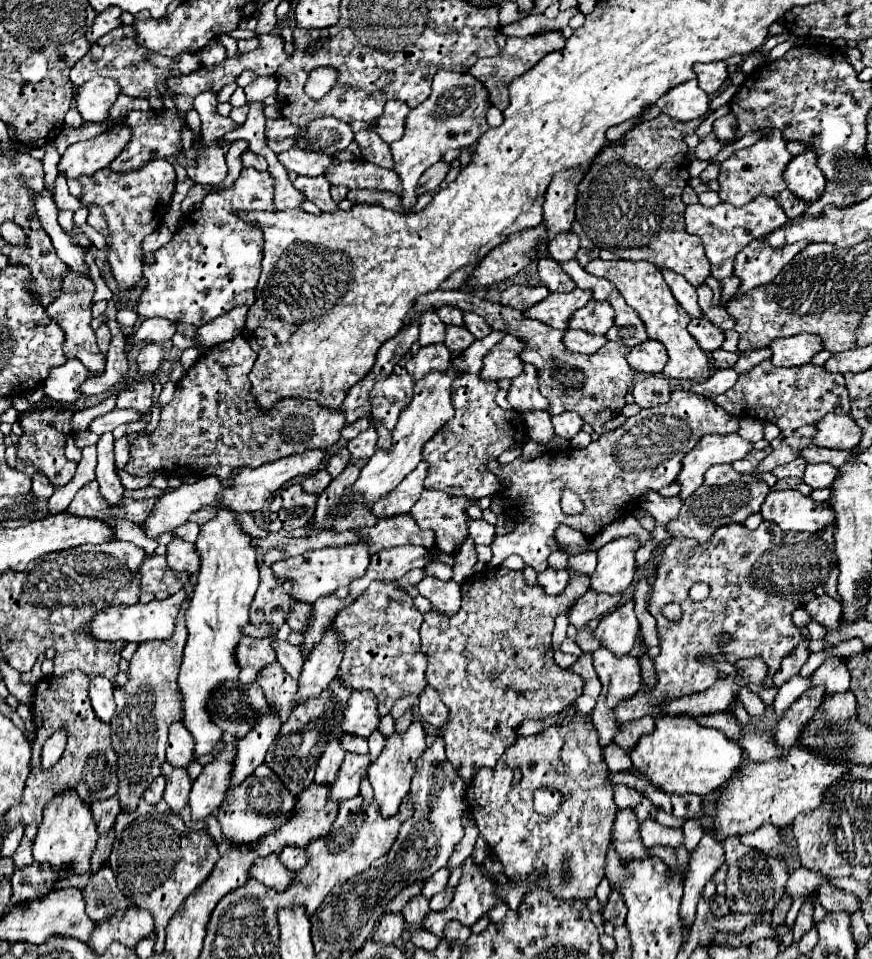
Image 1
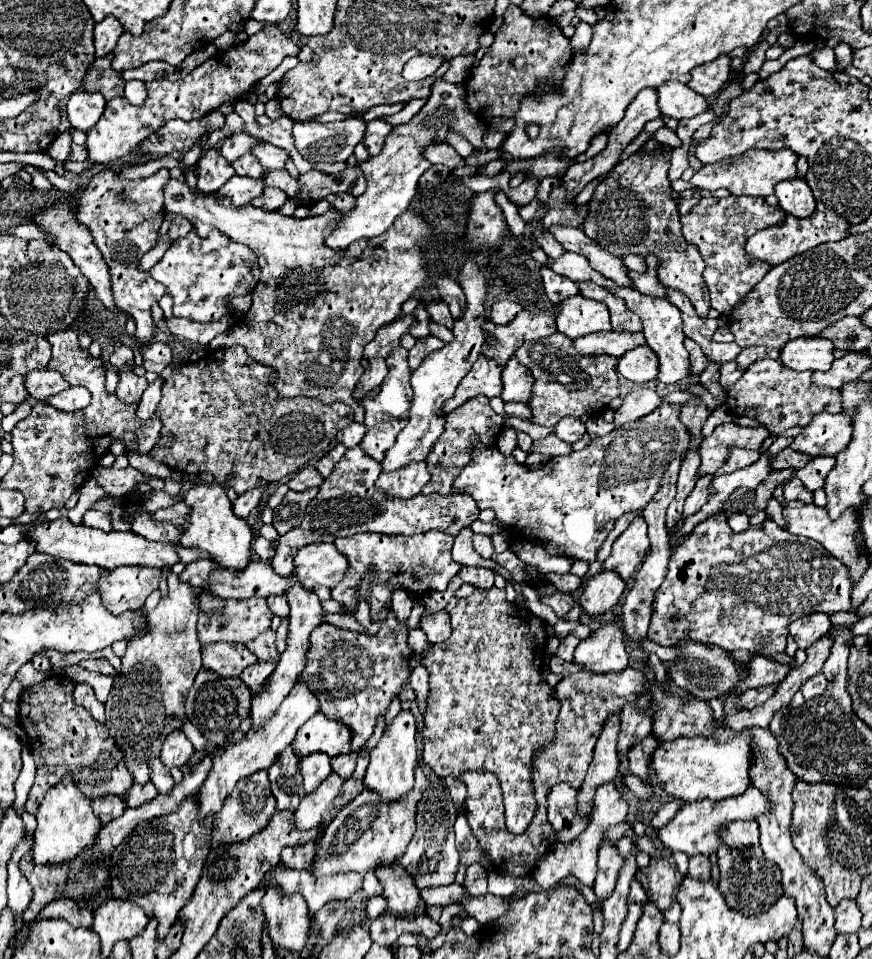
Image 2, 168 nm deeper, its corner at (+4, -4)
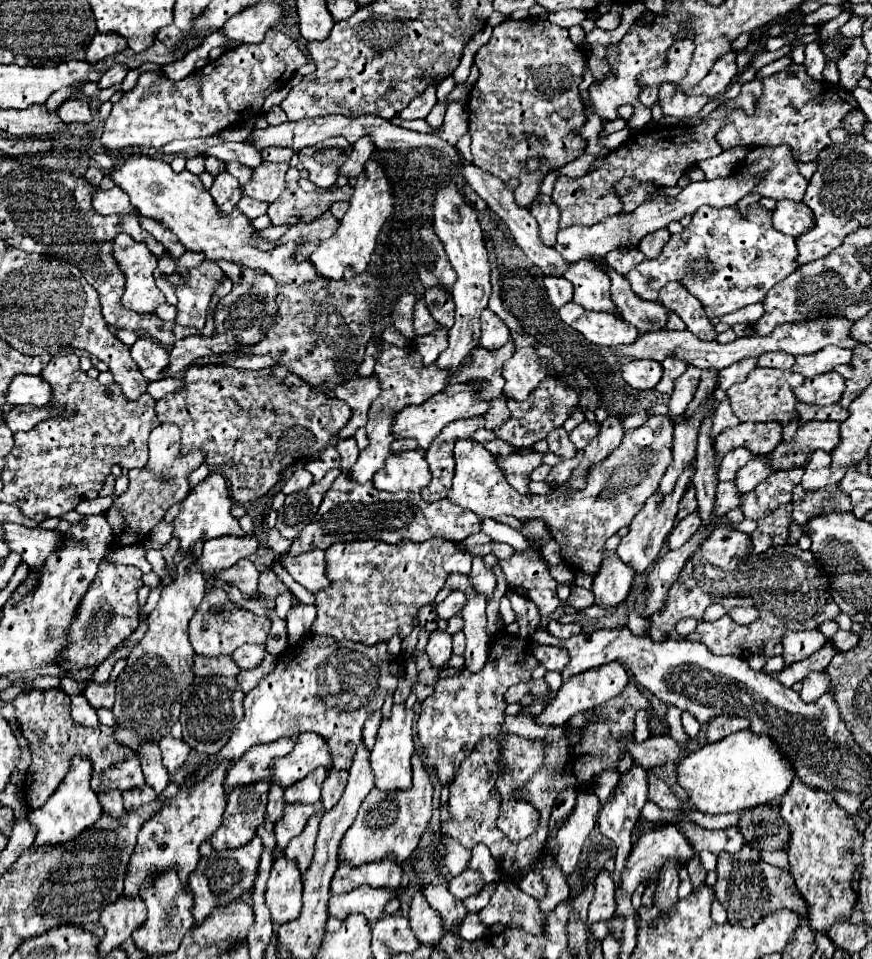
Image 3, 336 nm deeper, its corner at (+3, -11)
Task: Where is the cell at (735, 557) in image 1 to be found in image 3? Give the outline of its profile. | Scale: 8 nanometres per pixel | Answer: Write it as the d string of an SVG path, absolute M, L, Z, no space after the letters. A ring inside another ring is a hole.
M717 525L709 539L683 567L677 583L669 589L663 607L651 615L649 637L653 641L679 639L675 623L683 617L695 617L699 625L689 639L701 641L709 651L743 659L749 655L773 657L783 653L781 639L787 631L817 629L823 621L835 619L837 615L841 615L841 609L831 597L829 575L811 551L801 551L787 543L753 555L751 537L747 533L735 531L727 525ZM711 603L721 603L725 609L751 605L759 611L759 619L749 625L739 625L729 617L729 613L725 613L719 621L705 623L703 611Z

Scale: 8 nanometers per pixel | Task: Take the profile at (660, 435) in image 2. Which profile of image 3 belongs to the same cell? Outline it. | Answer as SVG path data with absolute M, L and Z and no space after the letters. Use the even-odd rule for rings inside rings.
M653 415L645 425L637 427L637 429L629 429L625 433L625 439L621 441L621 445L609 453L609 457L605 457L601 463L593 465L587 475L585 475L585 489L575 489L575 491L567 491L563 485L553 487L547 495L521 495L519 491L515 491L507 479L503 469L497 465L495 457L483 447L483 443L479 441L457 441L455 443L455 477L453 477L453 487L449 489L447 499L455 505L461 505L469 511L475 511L479 517L501 517L501 515L513 515L517 519L543 519L549 533L553 535L553 539L561 545L561 557L563 561L569 561L571 565L583 569L585 573L597 573L603 561L603 549L605 549L605 541L615 535L621 527L629 527L633 517L641 511L641 507L645 505L645 501L657 491L661 475L667 471L669 463L673 461L673 423L667 415Z

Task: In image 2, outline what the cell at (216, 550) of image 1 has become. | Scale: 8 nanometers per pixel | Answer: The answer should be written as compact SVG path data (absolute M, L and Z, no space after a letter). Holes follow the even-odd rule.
M198 484L192 486L184 494L184 504L190 508L186 522L190 522L182 536L180 544L186 548L200 548L212 554L212 558L224 568L244 570L250 562L250 544L252 544L252 530L246 520L234 516L232 502L226 496L226 488L220 484Z

